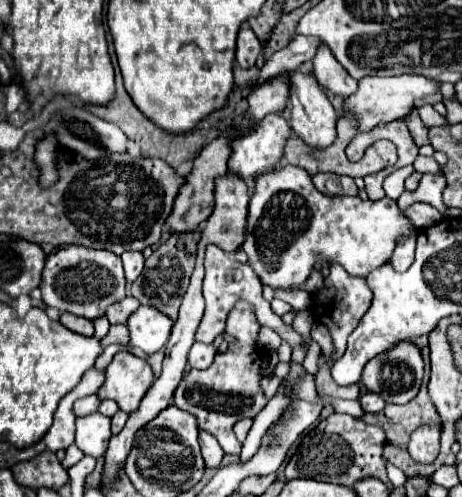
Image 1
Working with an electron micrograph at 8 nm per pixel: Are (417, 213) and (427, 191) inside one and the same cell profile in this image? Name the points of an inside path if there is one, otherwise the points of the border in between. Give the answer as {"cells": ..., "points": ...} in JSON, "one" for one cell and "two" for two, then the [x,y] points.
{"cells":"two","points":[[401,209],[411,206],[414,202],[423,202],[431,204],[443,214]]}

